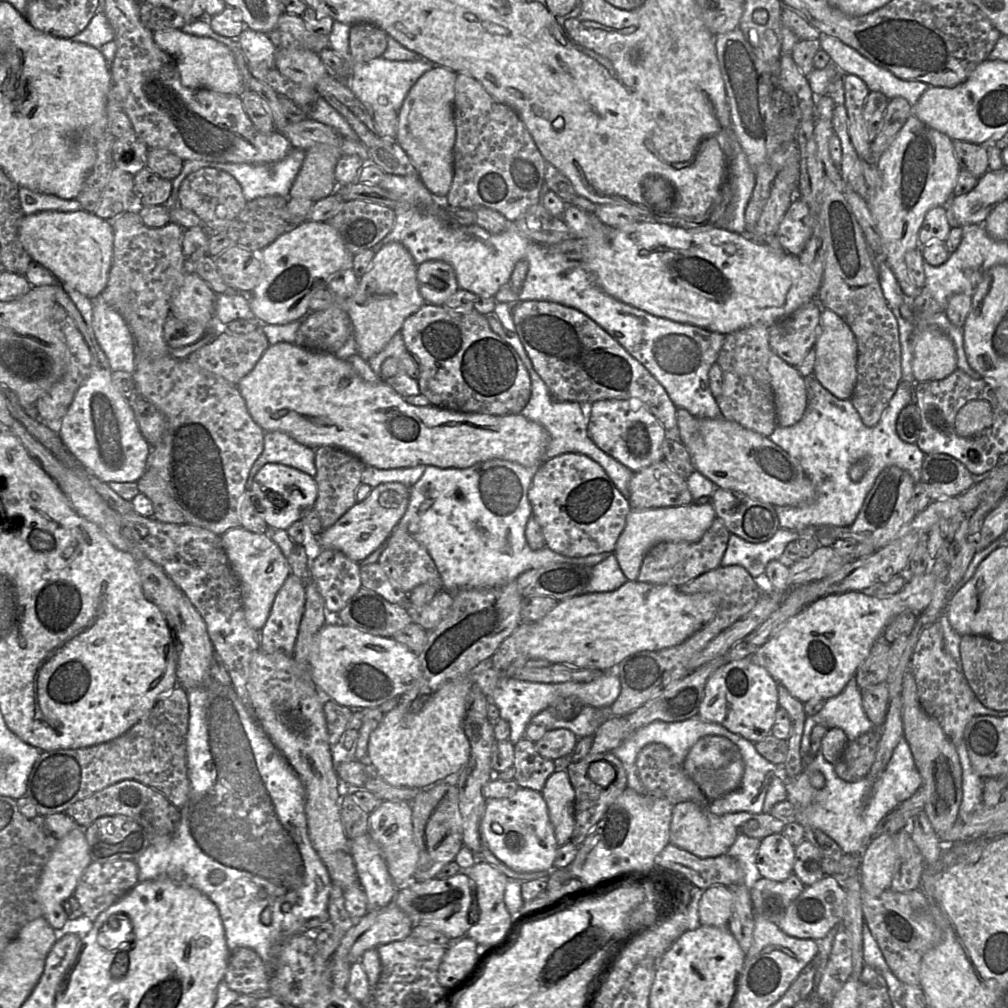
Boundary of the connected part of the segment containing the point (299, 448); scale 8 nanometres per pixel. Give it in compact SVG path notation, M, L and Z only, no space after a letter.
M281 431L265 432L264 448L253 464L245 489L252 487L253 480L261 467L267 463L287 465L315 477L315 449L298 443Z

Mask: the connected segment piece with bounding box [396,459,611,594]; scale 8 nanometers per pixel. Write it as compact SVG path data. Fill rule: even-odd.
M500 459L486 460L464 469L427 466L420 479L410 487L407 510L396 528L408 529L412 522L419 524L418 532L411 535L427 549L439 571L443 588L451 594L464 589L503 586L517 580L523 572L553 563L593 567L605 560L611 553L565 556L546 546L540 550L530 548L525 537L526 525L532 516L528 490L538 468Z

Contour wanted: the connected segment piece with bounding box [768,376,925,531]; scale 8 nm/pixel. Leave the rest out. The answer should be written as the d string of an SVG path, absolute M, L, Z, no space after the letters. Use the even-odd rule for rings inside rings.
M814 376L804 378L806 378L807 384L808 404L802 419L790 427L777 426L768 438L800 464L805 474L812 481L816 495L815 499L805 506L774 506L781 528L798 531L807 527L847 527L852 525L879 473L888 466L897 466L908 472L915 483L920 482L925 454L916 443L910 444L902 441L896 432L896 421L899 413L913 401L914 386L900 381L894 396L883 411L879 422L873 427L868 427L862 422L859 413L850 399L838 399L826 390ZM861 459L867 461L868 468L862 479L854 482L849 476L849 469Z

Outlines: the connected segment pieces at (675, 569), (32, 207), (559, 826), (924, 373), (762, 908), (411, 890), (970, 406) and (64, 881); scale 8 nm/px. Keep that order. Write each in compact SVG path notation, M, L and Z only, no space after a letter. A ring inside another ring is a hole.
M716 517L698 542L660 542L645 555L637 580L658 585L682 586L699 575L721 566L729 536L730 532L723 521Z
M20 188L19 199L25 215L47 210L62 212L82 210L81 204L76 199L63 199L27 188Z
M557 769L545 782L541 794L547 803L558 846L569 842L574 831L575 791L565 769Z
M916 326L914 327L914 333L912 336L912 353L912 372L916 382L941 380L957 369L957 355L953 342L947 335L940 332L936 328L928 328L918 331Z
M793 873L781 882L754 878L750 881L749 889L755 916L763 916L778 925L804 888L805 885Z
M465 871L446 879L410 882L398 888L394 898L395 904L411 918L414 925L435 928L450 939L466 936L471 927L470 910L473 901L474 884Z
M972 400L957 413L954 422L956 433L961 437L971 437L991 427L993 411L985 400Z
M76 827L58 840L56 847L50 852L50 857L39 877L37 895L43 908L43 917L53 929L61 929L68 920L63 903L73 895L79 879L91 862L82 827Z

